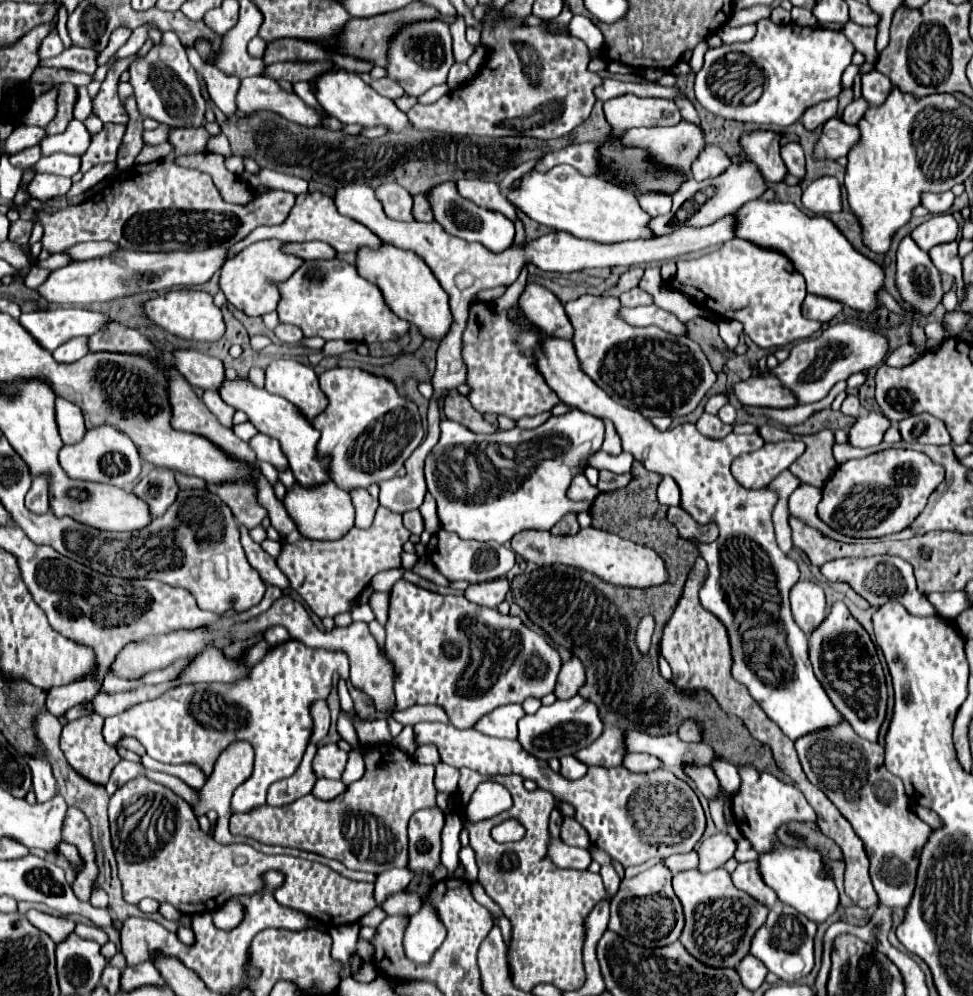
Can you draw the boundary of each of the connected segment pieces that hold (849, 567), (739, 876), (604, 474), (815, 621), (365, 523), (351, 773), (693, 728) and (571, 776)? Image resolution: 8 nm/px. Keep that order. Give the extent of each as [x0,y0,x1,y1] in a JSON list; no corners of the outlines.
[[822,556,924,616],[732,862,778,908],[598,470,630,492],[790,582,826,634],[350,490,378,528],[344,740,364,786],[678,719,703,742],[560,756,588,780]]

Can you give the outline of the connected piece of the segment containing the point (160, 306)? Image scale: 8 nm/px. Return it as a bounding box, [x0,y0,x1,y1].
[146,290,224,342]

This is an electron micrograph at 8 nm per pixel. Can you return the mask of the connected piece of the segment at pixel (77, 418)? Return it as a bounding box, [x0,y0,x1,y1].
[56,398,86,444]

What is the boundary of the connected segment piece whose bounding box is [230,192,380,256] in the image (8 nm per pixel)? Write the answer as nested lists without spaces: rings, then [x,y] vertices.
[[[306,192],[306,194],[298,194],[296,196],[296,204],[290,212],[290,216],[286,218],[284,224],[276,226],[260,226],[246,236],[244,240],[240,240],[236,246],[232,246],[232,256],[236,252],[240,252],[242,248],[260,242],[260,240],[268,240],[268,238],[276,238],[280,242],[306,242],[306,240],[322,240],[326,244],[330,244],[336,252],[356,252],[362,246],[370,246],[370,248],[378,248],[380,240],[374,232],[370,232],[364,224],[342,216],[340,212],[336,212],[334,200],[322,192]]]

